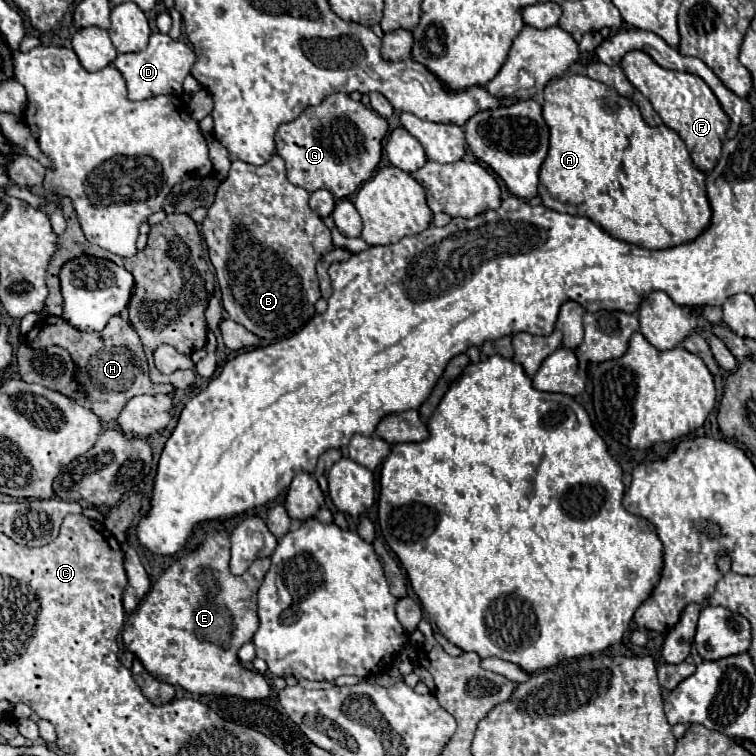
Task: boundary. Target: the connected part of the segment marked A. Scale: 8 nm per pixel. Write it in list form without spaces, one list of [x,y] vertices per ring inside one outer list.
[[[568,74],[550,80],[544,88],[542,116],[550,128],[550,148],[538,182],[538,192],[546,208],[586,216],[598,222],[610,236],[650,250],[690,242],[710,224],[712,212],[706,198],[704,172],[694,168],[682,138],[668,126],[650,128],[630,98],[588,76]]]

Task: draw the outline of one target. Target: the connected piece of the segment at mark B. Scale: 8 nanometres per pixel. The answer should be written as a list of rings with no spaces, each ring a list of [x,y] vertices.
[[[278,154],[262,166],[232,162],[230,176],[220,184],[216,200],[202,222],[208,256],[216,268],[218,286],[222,290],[224,310],[234,322],[262,340],[278,340],[298,332],[314,316],[314,304],[320,298],[316,264],[334,244],[322,218],[310,210],[308,196],[304,188],[294,186],[286,178],[284,160]]]

